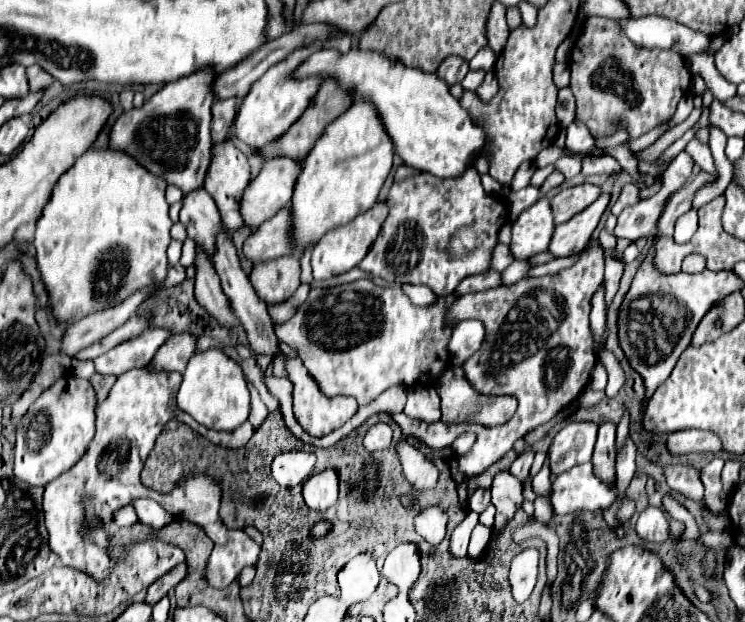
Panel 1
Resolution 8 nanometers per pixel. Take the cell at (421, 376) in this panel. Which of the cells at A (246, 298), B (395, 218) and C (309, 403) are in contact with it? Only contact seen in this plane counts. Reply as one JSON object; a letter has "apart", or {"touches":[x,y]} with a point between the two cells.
{"A":{"touches":[274,332]},"B":{"touches":[445,296]},"C":{"touches":[319,389]}}

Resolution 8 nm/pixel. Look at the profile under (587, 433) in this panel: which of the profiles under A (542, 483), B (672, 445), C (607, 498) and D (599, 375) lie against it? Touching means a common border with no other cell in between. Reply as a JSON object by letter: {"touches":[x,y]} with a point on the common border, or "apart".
{"A":{"touches":[548,468]},"B":"apart","C":{"touches":[572,467]},"D":"apart"}

